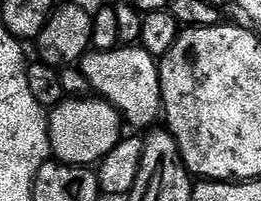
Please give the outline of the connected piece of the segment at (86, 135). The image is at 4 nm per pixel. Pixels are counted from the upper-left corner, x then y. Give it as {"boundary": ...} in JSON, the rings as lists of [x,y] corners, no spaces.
{"boundary":[[[67,97],[62,103],[50,108],[47,120],[49,137],[51,138],[51,153],[58,162],[72,163],[74,167],[91,167],[98,164],[124,138],[125,122],[117,108],[106,99],[100,97]]]}

